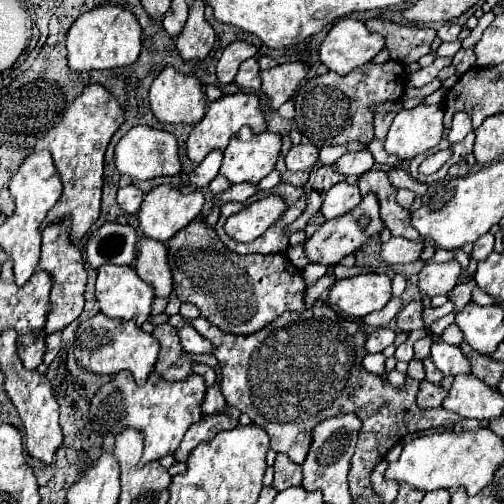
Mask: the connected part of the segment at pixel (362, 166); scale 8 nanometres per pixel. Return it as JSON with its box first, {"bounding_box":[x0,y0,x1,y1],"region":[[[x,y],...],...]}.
{"bounding_box":[334,149,374,175],"region":[[[362,149],[362,151],[352,151],[352,153],[346,153],[342,155],[336,163],[334,163],[334,169],[336,173],[340,175],[362,175],[366,171],[370,171],[374,165],[374,159],[372,159],[372,153],[368,149]]]}

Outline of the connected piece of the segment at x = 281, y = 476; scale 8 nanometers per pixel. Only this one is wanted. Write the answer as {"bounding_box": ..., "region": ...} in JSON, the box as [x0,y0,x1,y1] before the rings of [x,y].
{"bounding_box":[272,453,302,491],"region":[[[278,453],[276,463],[274,463],[274,481],[272,487],[276,491],[284,491],[288,487],[300,485],[302,483],[302,467],[292,463],[286,455]]]}

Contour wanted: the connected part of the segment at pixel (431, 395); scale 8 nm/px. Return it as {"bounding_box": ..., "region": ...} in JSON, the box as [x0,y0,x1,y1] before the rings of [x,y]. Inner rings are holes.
{"bounding_box":[416,381,446,409],"region":[[[422,381],[416,403],[420,409],[434,409],[434,407],[442,405],[444,397],[446,397],[446,391],[440,385],[434,385],[430,381]]]}

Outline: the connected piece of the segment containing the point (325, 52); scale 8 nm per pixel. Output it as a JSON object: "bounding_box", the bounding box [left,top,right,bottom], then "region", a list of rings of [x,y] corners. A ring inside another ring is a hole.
{"bounding_box":[320,19,384,75],"region":[[[340,19],[320,45],[320,63],[338,75],[346,75],[372,61],[382,47],[384,39],[376,33],[368,33],[362,21]]]}

